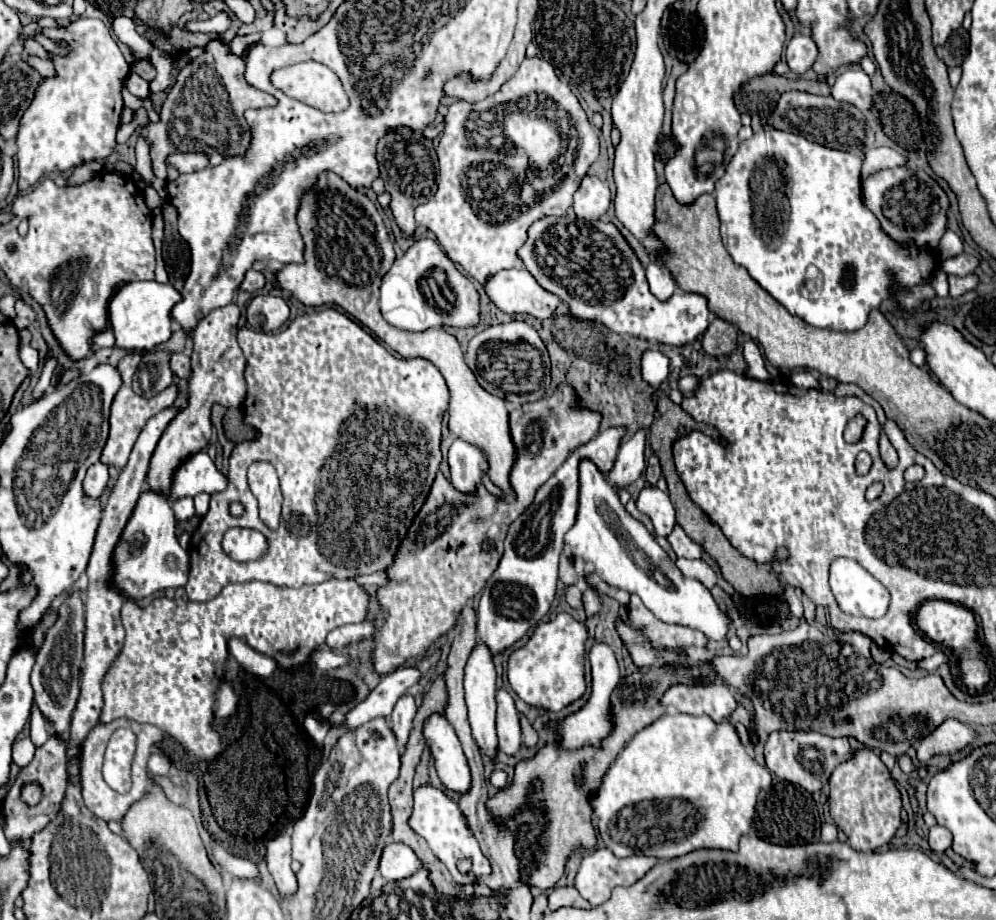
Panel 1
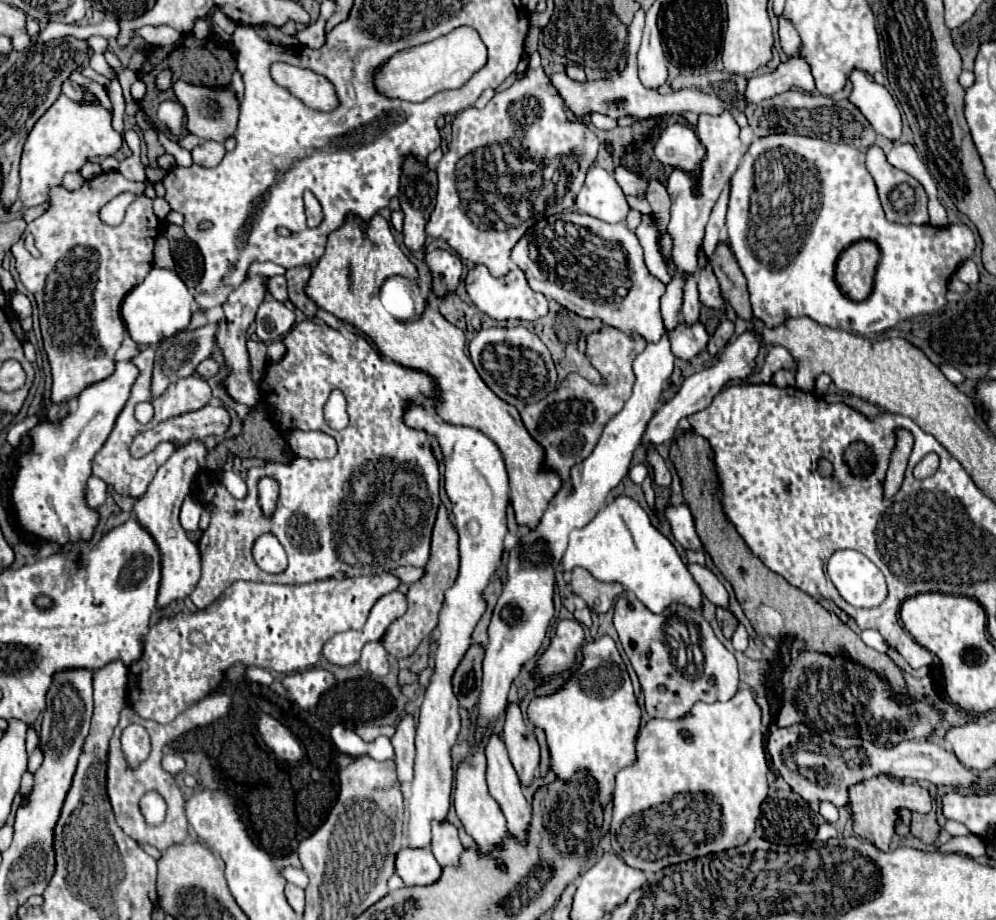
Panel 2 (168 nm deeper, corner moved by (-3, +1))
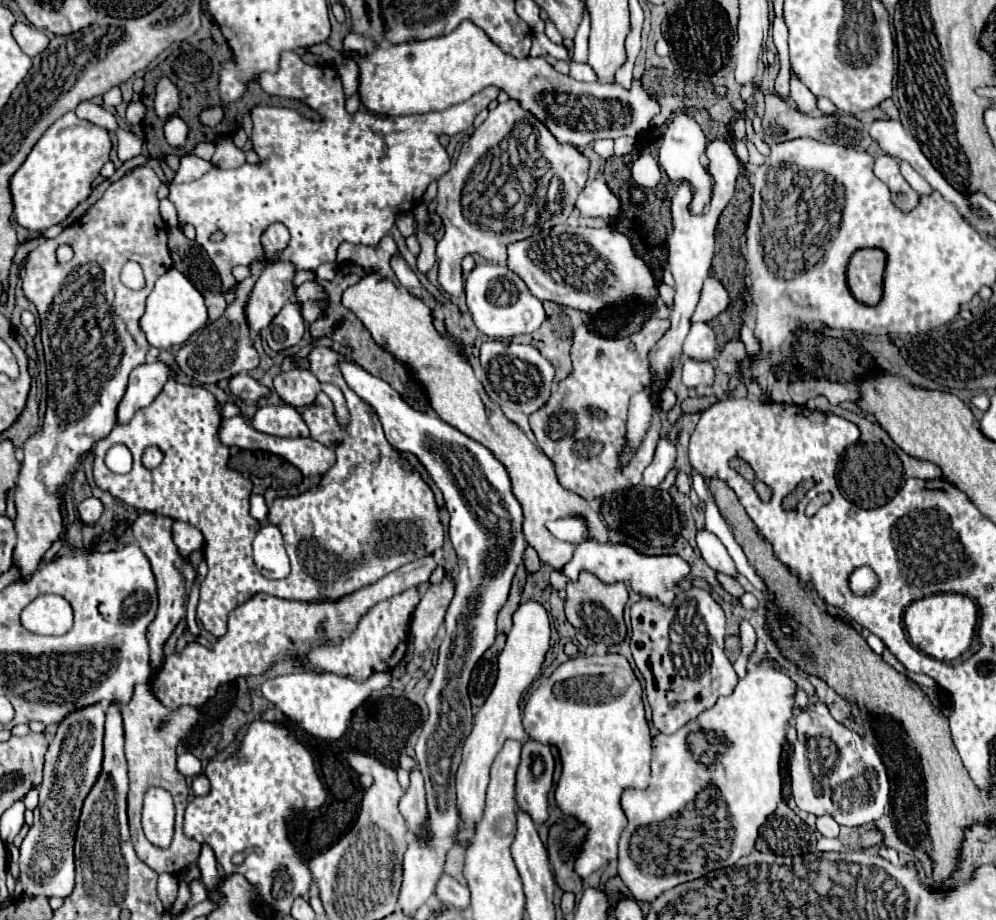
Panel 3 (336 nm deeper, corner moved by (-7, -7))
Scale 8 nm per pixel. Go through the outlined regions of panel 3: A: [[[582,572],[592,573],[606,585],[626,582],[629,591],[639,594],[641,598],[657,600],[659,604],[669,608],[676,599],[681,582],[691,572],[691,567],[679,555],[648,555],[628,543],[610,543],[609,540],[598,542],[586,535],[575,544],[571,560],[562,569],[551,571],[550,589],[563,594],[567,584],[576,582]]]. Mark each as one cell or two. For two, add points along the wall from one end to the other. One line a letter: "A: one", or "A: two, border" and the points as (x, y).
A: one

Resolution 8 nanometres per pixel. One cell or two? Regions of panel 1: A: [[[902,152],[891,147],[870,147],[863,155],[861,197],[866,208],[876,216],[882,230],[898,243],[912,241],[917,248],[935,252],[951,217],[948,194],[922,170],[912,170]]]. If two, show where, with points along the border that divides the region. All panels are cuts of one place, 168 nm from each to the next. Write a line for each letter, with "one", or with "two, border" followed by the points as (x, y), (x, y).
A: two, border (904, 165), (881, 169), (861, 181)

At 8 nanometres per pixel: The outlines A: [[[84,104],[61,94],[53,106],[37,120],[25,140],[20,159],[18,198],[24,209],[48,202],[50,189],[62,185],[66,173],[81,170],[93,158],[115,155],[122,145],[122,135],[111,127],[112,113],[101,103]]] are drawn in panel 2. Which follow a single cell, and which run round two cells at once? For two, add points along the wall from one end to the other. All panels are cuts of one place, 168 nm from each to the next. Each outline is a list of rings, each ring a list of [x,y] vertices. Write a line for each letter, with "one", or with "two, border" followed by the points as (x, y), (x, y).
A: one

